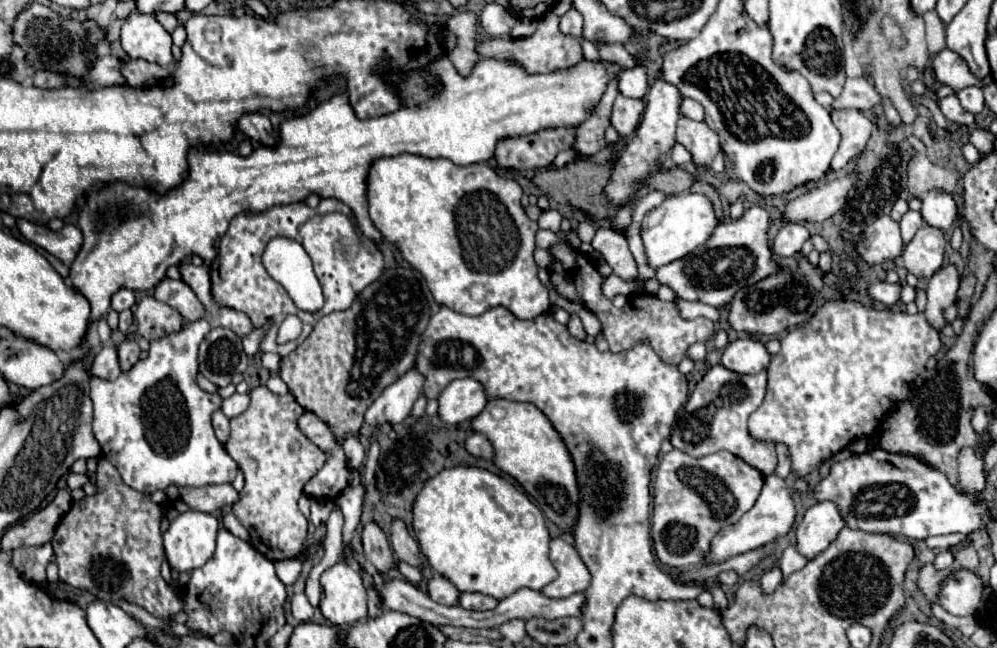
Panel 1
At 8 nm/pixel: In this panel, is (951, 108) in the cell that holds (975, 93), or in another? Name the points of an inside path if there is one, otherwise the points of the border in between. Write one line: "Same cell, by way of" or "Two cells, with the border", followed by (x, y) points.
Two cells, with the border (956, 93), (956, 96), (958, 96), (958, 100), (960, 100), (960, 104), (962, 104), (962, 106), (968, 112), (975, 114), (977, 117)

